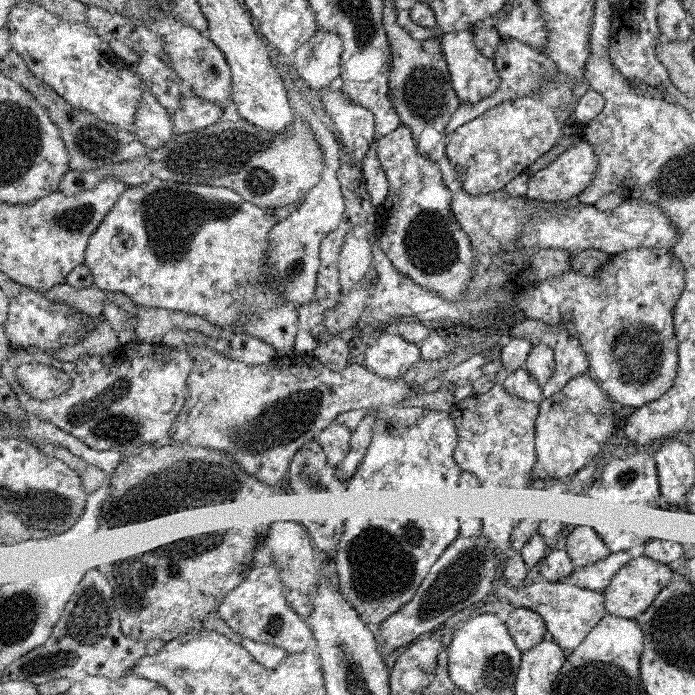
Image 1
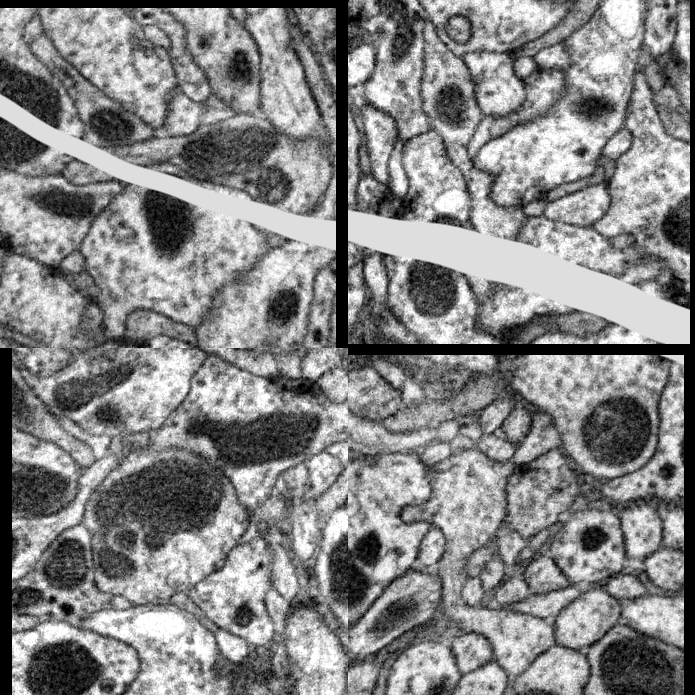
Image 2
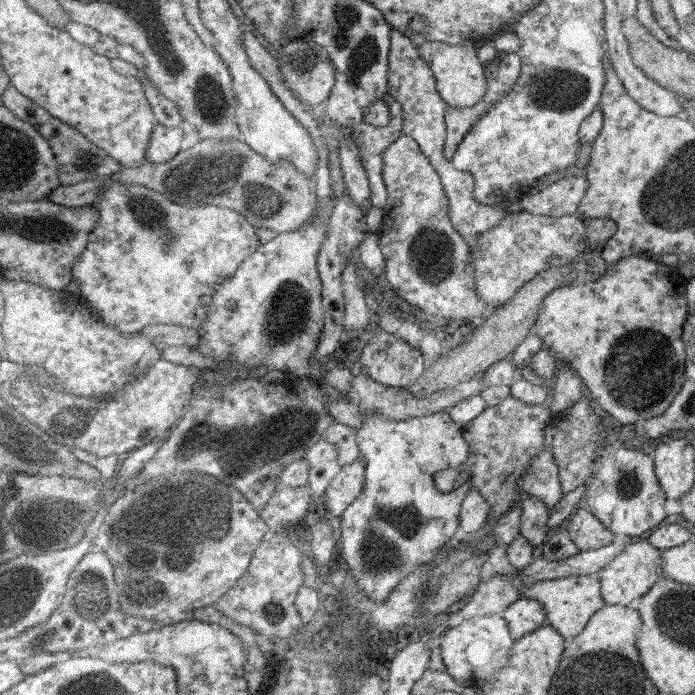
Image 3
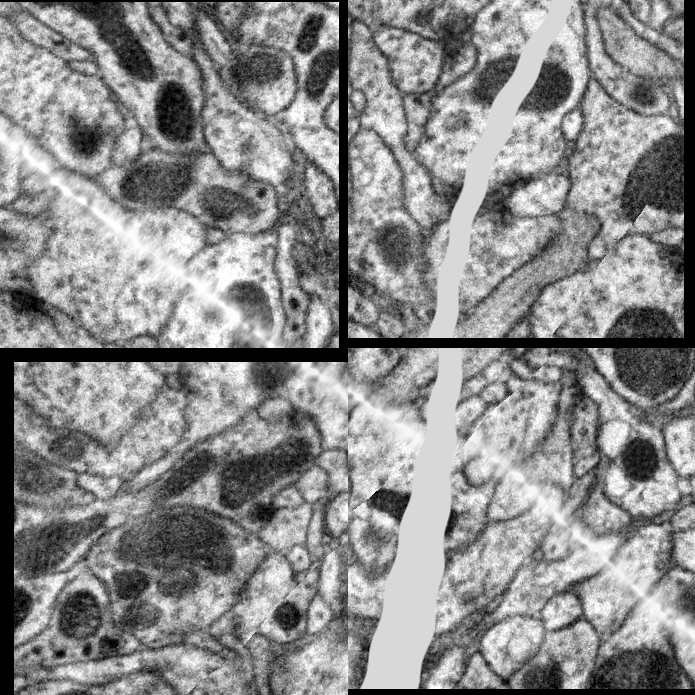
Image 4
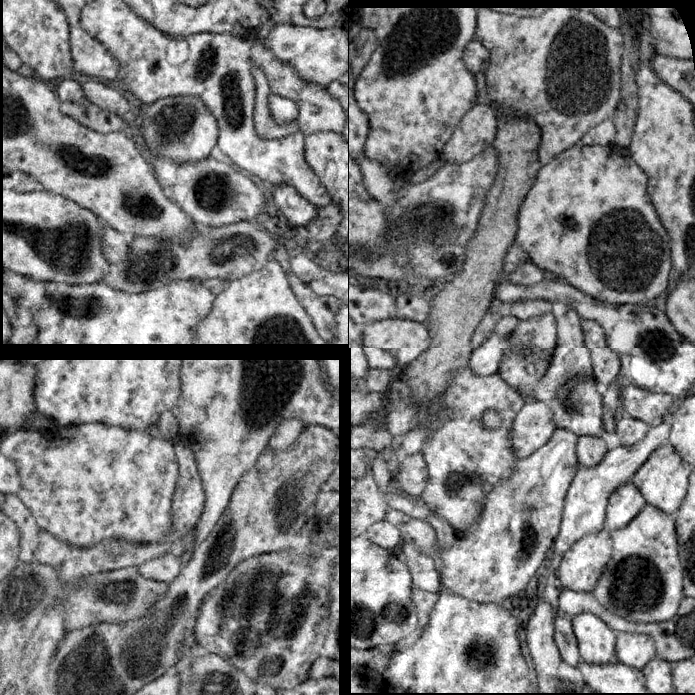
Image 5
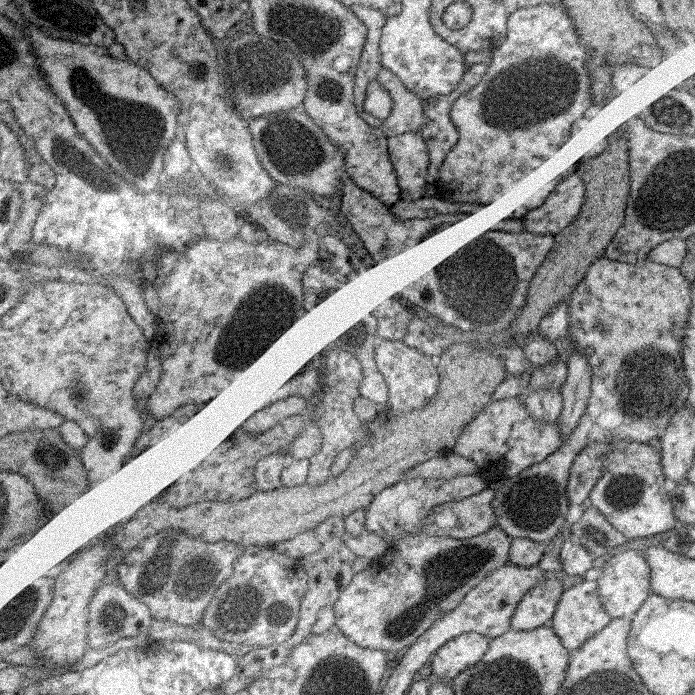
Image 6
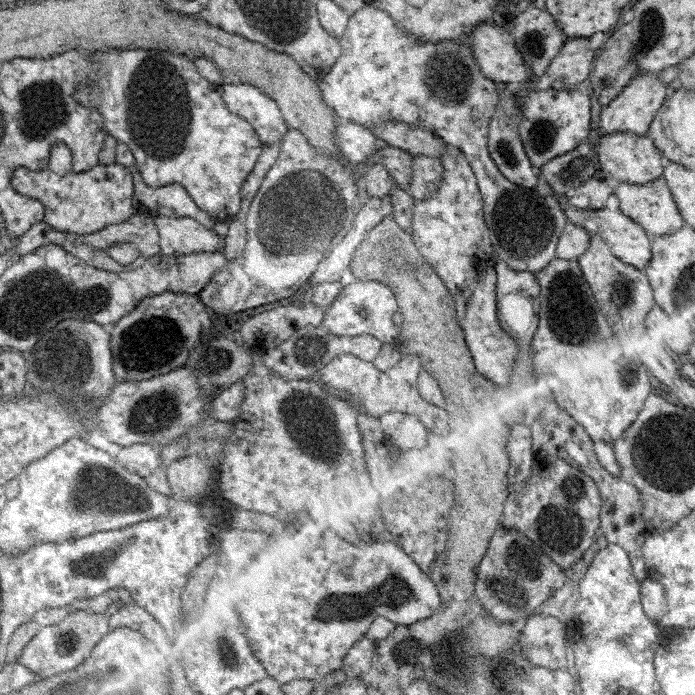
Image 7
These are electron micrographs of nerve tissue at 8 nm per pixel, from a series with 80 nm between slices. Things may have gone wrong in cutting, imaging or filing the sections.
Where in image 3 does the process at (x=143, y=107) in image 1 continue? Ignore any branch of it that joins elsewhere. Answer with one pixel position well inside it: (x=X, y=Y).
(x=166, y=144)

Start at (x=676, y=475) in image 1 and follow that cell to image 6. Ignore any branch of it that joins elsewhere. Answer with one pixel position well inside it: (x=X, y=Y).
(x=689, y=434)

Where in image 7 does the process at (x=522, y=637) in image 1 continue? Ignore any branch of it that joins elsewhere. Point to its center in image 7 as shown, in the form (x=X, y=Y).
(x=628, y=239)

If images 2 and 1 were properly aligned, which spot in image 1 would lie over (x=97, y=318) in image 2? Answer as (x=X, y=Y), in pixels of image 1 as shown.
(x=108, y=329)

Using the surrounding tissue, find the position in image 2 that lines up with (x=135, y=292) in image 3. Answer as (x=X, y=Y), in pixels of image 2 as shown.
(x=130, y=278)

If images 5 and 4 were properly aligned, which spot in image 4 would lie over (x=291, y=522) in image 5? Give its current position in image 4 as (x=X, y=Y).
(x=238, y=500)

